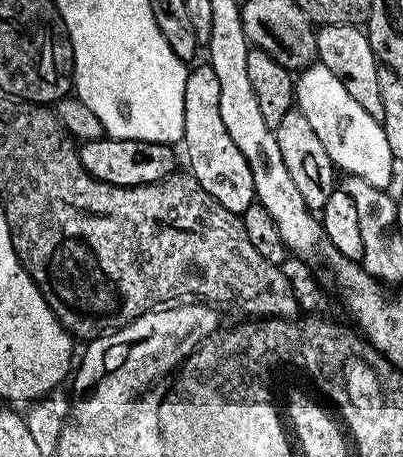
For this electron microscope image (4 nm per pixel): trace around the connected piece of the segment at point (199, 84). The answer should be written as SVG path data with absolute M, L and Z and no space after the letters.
M207 65L196 68L193 66L186 77L182 147L188 150L188 163L192 166L189 167L190 174L198 181L198 185L202 185L202 189L206 189L206 193L210 193L210 197L214 197L214 201L218 201L218 205L230 209L230 213L243 216L244 210L254 202L256 197L254 177L250 173L250 165L246 165L246 157L242 157L238 145L234 145L234 141L230 141L230 133L226 133L226 125L220 116L218 100L218 76L214 74L214 69Z

